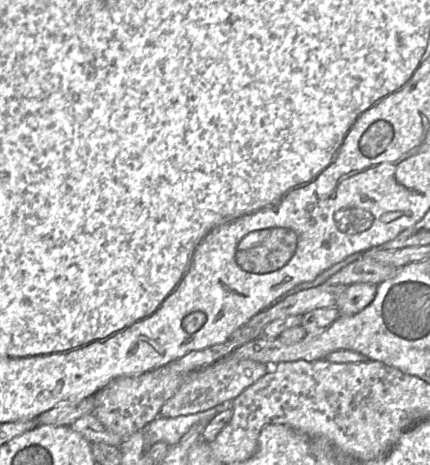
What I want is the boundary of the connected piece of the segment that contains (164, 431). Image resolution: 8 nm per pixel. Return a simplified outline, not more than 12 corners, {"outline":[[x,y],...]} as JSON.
{"outline":[[228,400],[205,411],[173,418],[159,414],[141,431],[151,446],[172,446],[192,426],[208,424],[231,409]]}

